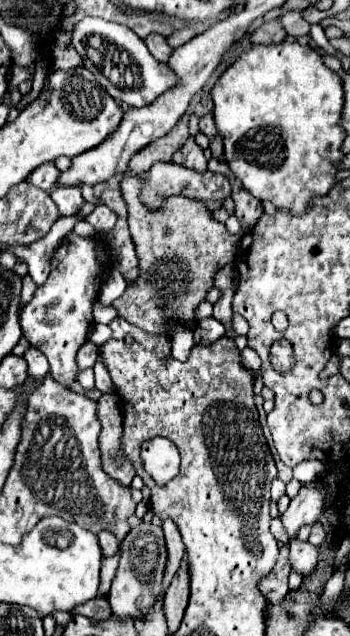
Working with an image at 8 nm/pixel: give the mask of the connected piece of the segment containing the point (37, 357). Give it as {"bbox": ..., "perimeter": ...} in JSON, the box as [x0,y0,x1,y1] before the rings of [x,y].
{"bbox":[23,349,49,385],"perimeter":[[[27,349],[23,357],[25,357],[27,365],[29,365],[29,369],[27,369],[27,377],[29,377],[35,385],[39,385],[41,379],[49,373],[47,357],[45,357],[39,349]]]}

